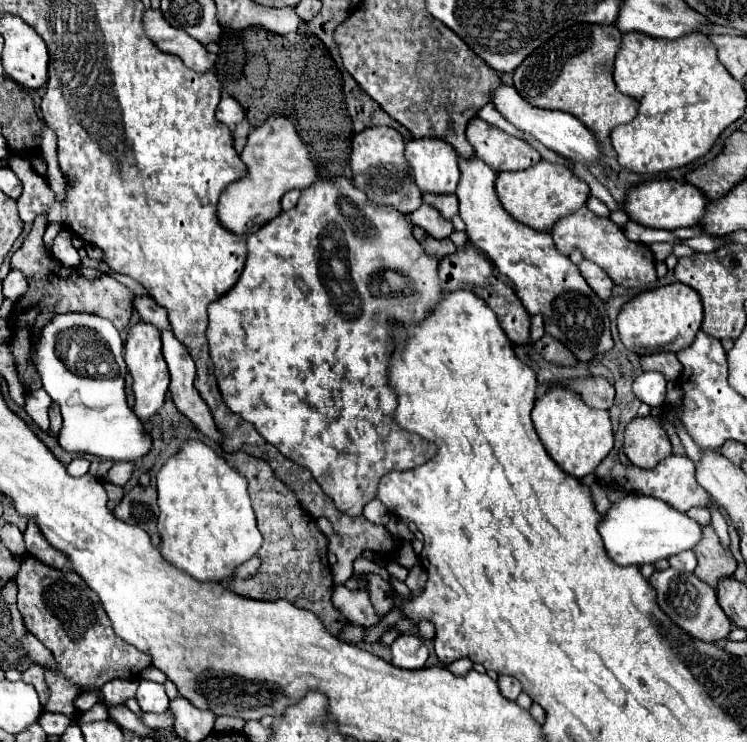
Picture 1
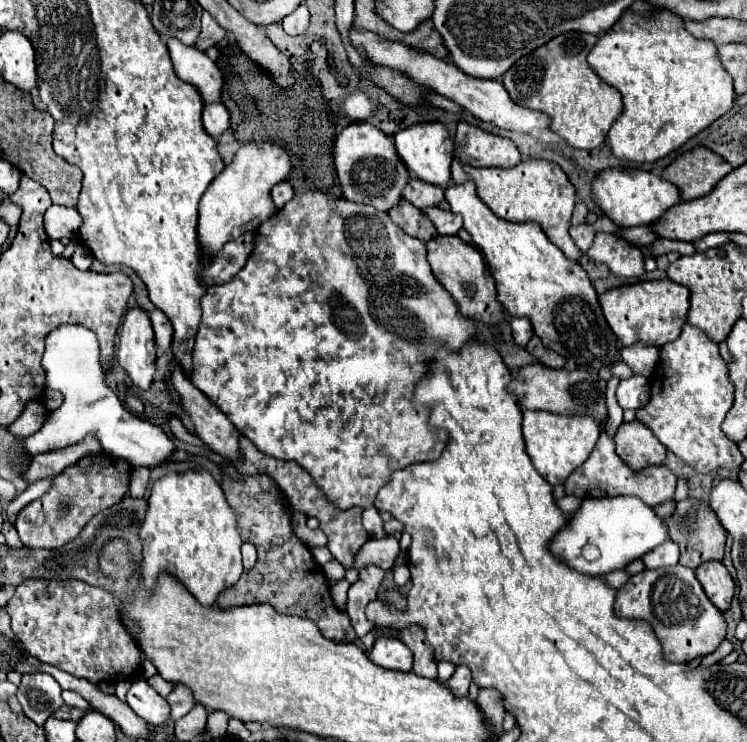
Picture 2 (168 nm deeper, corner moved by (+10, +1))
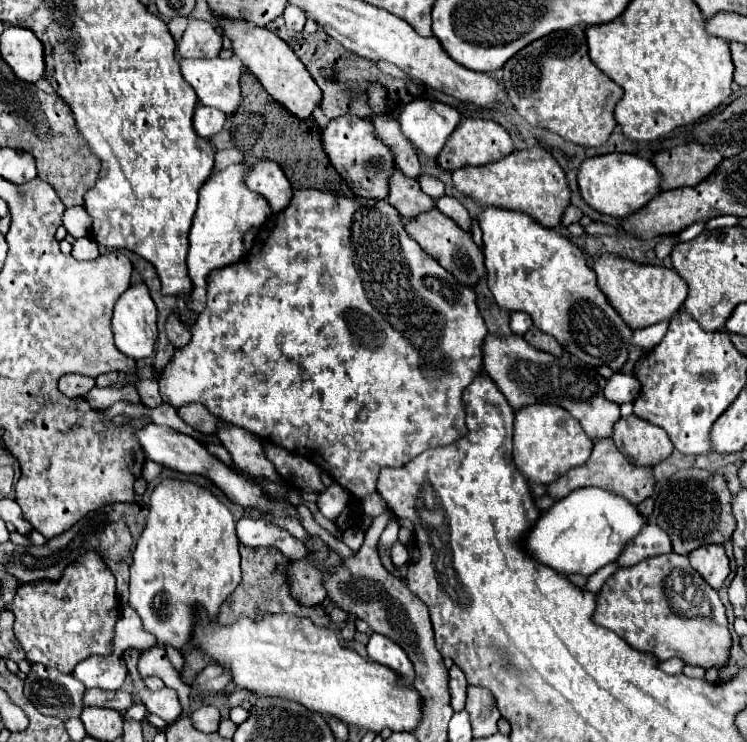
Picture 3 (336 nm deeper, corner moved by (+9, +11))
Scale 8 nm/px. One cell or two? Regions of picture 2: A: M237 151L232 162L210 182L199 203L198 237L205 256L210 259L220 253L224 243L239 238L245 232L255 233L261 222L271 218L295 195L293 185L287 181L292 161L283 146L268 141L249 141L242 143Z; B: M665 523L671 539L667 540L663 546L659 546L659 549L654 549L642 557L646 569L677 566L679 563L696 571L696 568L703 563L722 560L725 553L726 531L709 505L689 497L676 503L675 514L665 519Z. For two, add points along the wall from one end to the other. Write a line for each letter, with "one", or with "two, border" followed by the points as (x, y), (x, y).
A: two, border (286, 181), (280, 181), (270, 191), (270, 196), (276, 209)
B: two, border (670, 539), (679, 547), (679, 562)

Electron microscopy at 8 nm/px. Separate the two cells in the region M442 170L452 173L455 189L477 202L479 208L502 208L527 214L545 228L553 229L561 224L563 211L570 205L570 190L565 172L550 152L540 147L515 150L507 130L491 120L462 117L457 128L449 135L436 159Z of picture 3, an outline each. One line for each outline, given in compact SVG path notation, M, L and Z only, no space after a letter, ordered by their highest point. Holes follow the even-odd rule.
M462 117L457 128L449 135L441 152L437 156L437 163L442 170L453 173L465 166L485 166L490 162L497 162L514 152L514 145L507 130L491 120Z
M540 147L515 150L505 158L485 166L465 166L452 173L455 189L477 202L479 208L502 208L527 214L545 228L561 224L563 211L570 205L565 172L550 152Z

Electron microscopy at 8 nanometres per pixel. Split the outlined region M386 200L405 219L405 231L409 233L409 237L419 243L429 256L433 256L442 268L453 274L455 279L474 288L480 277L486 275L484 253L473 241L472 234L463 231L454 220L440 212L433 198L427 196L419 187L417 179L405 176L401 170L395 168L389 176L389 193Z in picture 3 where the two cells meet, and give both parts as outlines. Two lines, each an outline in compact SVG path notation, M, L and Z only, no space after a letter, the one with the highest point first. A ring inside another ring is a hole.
M397 168L389 176L389 193L386 200L405 220L436 208L435 201L423 192L418 180L405 176Z
M437 207L406 219L404 225L409 237L419 243L429 256L433 256L434 260L437 260L439 265L453 274L458 281L474 288L474 284L477 284L480 277L486 275L484 253L473 241L472 234L463 231L454 220L445 216Z

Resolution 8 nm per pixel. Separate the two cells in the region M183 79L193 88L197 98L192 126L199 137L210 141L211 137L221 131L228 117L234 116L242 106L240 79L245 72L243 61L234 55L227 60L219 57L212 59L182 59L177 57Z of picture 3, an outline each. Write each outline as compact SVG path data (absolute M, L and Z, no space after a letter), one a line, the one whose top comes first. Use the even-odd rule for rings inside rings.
M234 55L227 60L219 57L212 59L182 59L177 57L183 79L193 88L198 104L217 108L225 117L234 116L242 106L240 79L245 72L243 61Z
M198 104L192 116L192 126L199 137L210 141L211 137L221 131L228 117L217 108Z

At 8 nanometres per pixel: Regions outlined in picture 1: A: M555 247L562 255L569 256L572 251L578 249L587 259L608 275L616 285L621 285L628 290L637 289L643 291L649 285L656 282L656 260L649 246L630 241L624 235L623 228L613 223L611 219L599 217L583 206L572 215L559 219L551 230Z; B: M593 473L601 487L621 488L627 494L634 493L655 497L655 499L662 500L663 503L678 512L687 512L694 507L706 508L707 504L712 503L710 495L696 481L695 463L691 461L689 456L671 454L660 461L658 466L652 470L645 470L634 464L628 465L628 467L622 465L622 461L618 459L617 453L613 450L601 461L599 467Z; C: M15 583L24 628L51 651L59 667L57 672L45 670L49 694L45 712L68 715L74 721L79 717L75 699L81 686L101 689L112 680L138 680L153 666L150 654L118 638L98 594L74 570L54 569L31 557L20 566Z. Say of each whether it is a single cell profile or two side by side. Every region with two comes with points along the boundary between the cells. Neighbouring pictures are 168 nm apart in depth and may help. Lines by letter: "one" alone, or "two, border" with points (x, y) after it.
A: one
B: one
C: one

